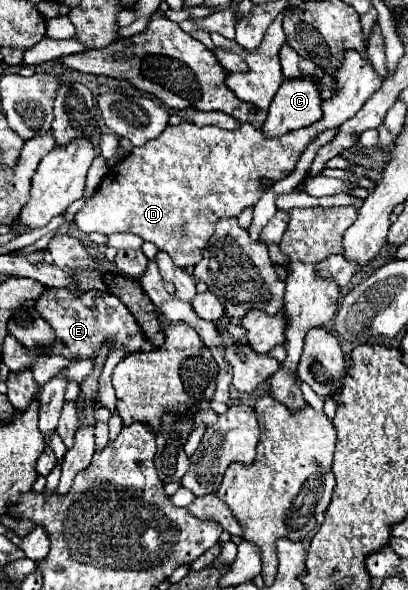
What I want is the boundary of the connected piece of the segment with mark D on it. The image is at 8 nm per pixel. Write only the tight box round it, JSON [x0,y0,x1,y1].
[74,50,382,268]

